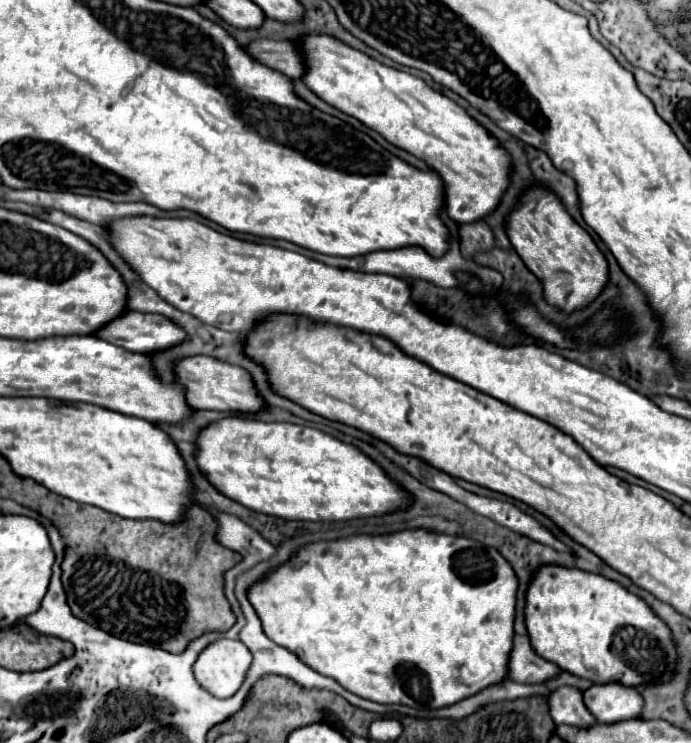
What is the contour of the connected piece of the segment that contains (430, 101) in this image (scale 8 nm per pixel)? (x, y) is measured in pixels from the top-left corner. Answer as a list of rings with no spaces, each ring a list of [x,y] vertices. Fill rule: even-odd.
[[[316,33],[316,37],[296,37],[294,45],[302,53],[304,61],[304,75],[302,83],[308,85],[322,101],[336,107],[338,111],[358,119],[368,129],[382,135],[394,147],[400,147],[414,157],[422,159],[432,171],[442,177],[444,193],[446,193],[446,213],[456,223],[472,223],[488,215],[500,201],[502,191],[508,187],[508,173],[510,173],[510,155],[502,149],[502,145],[482,127],[478,125],[468,113],[454,103],[452,99],[444,97],[442,93],[430,89],[422,79],[392,69],[388,65],[378,63],[376,59],[360,53],[342,41],[334,41],[334,37],[324,37],[324,33]]]

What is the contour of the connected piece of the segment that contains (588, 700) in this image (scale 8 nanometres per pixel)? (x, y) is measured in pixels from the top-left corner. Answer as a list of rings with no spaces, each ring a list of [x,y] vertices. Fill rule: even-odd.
[[[604,683],[584,691],[584,705],[600,723],[618,723],[642,713],[642,697],[634,687]]]

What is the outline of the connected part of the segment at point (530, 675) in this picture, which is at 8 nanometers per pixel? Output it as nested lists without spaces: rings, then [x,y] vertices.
[[[514,635],[508,663],[508,679],[518,683],[542,683],[544,679],[550,679],[558,673],[560,669],[554,663],[536,655],[528,637]]]

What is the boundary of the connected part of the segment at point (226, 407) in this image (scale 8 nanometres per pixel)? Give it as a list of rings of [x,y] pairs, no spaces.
[[[186,357],[174,363],[174,381],[180,381],[186,387],[186,401],[192,403],[192,409],[214,409],[214,411],[258,411],[262,407],[262,397],[256,393],[250,375],[236,365],[216,361],[214,357]]]

